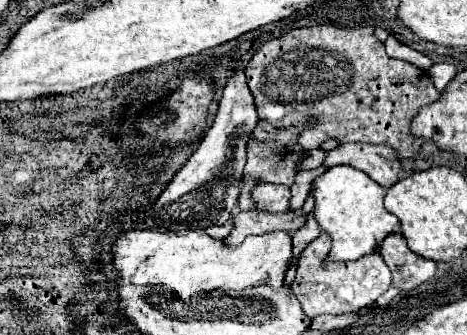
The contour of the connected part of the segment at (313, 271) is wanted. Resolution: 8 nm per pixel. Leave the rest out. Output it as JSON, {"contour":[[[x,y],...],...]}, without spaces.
{"contour":[[[322,232],[319,237],[306,245],[306,249],[300,253],[298,259],[292,291],[296,293],[296,299],[300,301],[304,313],[310,319],[318,315],[342,315],[358,311],[360,307],[374,303],[390,287],[390,269],[380,253],[370,253],[366,257],[348,263],[328,263],[322,267],[324,257],[330,248],[330,236]]]}

